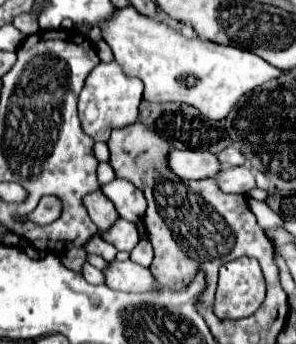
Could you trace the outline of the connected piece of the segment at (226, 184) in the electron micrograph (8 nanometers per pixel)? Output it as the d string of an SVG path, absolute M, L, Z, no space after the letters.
M247 166L223 168L223 172L219 172L215 182L223 192L235 192L235 194L247 194L251 188L255 188L255 176Z

